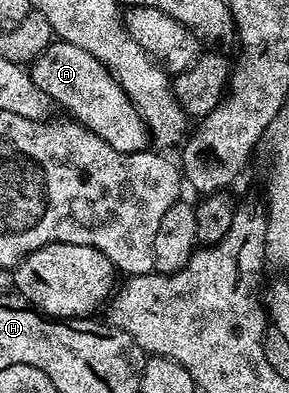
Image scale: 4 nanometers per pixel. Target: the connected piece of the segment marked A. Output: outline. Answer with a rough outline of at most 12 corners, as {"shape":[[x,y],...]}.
{"shape":[[54,40],[36,85],[116,152],[151,145],[142,113],[106,65]]}

